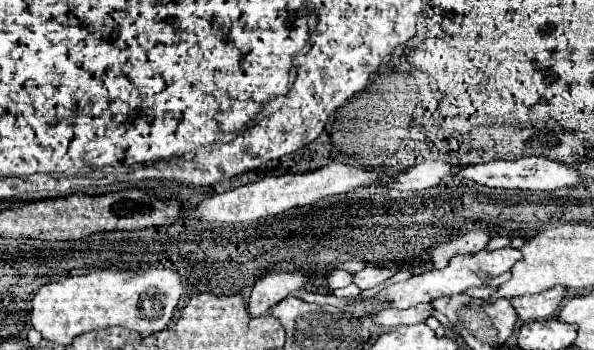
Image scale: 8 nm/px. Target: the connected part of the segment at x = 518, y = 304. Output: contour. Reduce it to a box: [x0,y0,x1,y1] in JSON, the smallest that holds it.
[512,286,564,322]

